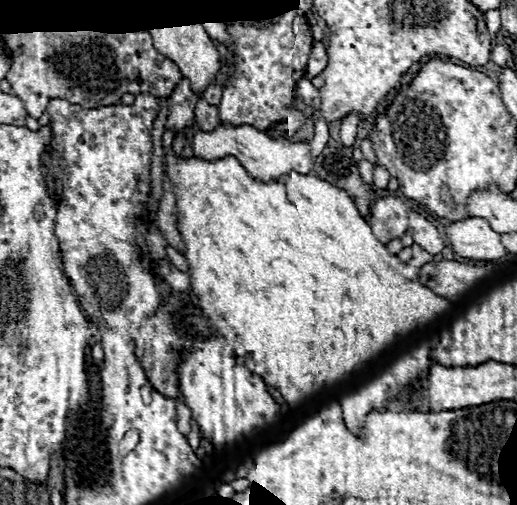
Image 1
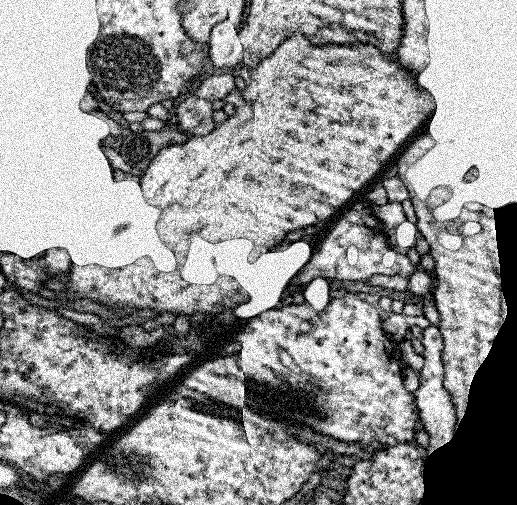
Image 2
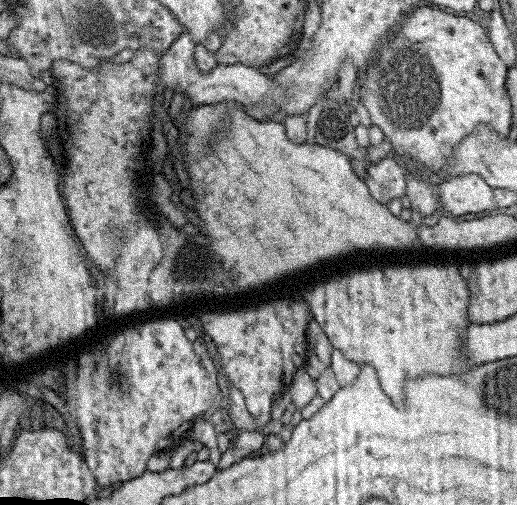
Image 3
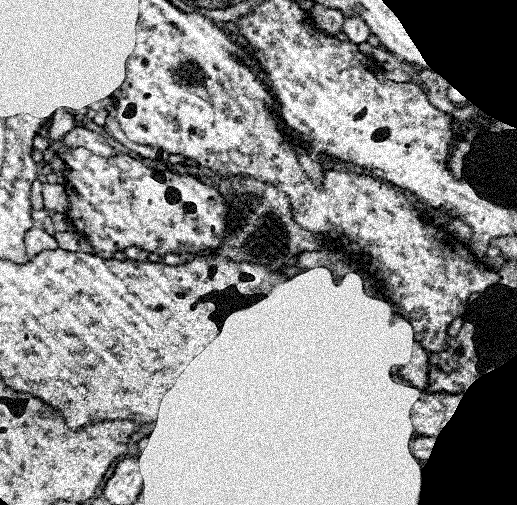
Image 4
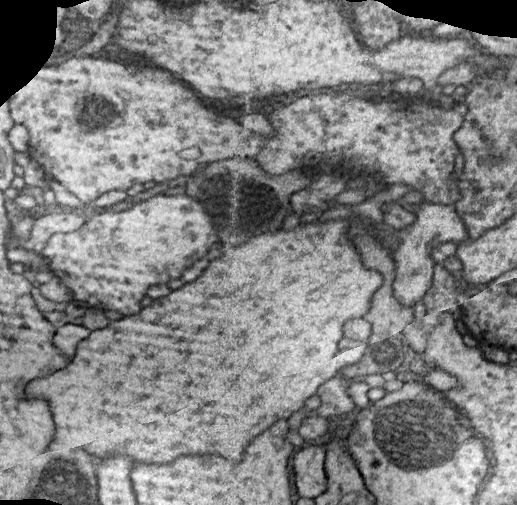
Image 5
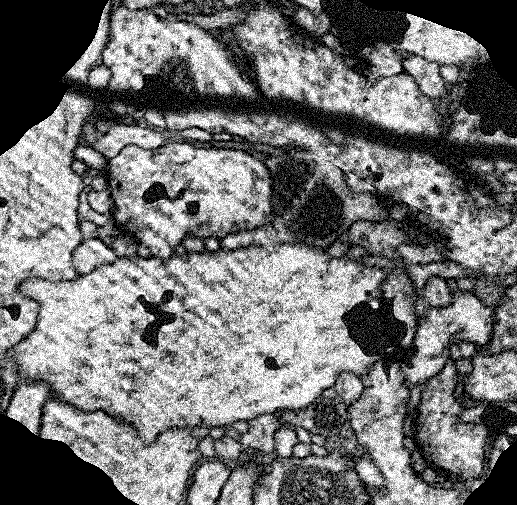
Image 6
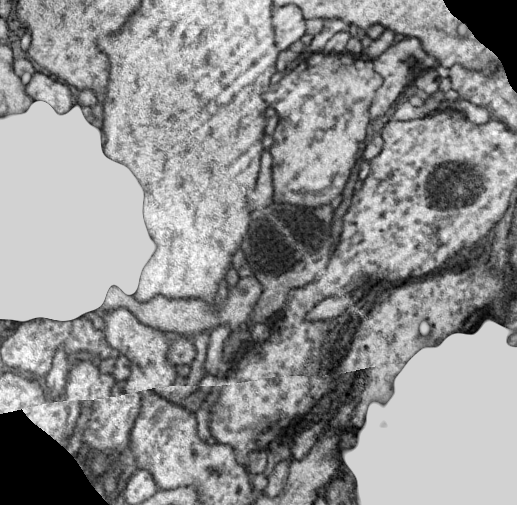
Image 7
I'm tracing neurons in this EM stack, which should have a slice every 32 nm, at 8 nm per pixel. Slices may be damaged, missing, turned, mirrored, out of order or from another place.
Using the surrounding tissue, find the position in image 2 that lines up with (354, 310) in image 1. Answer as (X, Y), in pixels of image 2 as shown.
(260, 141)

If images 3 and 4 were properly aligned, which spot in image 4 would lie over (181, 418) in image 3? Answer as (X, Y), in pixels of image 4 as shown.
(124, 95)

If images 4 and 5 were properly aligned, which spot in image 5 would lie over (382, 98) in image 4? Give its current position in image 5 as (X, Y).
(271, 24)

